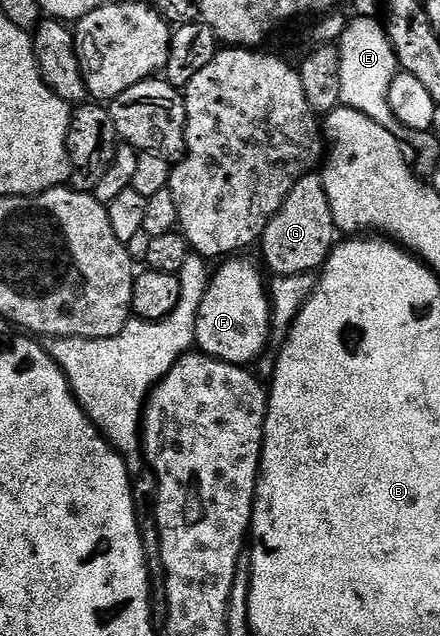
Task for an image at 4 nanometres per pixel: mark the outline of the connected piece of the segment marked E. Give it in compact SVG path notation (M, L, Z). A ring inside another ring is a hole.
M362 16L354 17L354 19L354 22L350 21L346 25L339 39L341 52L339 56L339 96L341 97L341 105L355 108L359 112L363 112L363 116L371 116L371 120L375 120L377 124L383 124L390 128L396 127L398 121L395 112L391 108L391 100L389 99L391 84L399 73L393 45L389 35L385 32L384 25L380 21L377 21L374 17Z

